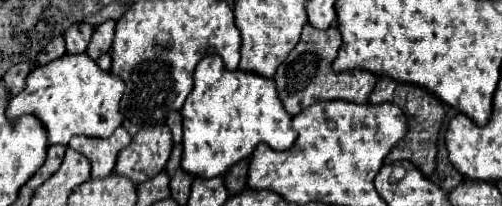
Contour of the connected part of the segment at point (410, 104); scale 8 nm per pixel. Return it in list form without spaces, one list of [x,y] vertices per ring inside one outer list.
[[[381,77],[375,91],[369,97],[371,103],[395,103],[407,117],[409,121],[409,131],[407,137],[403,137],[393,149],[391,153],[385,157],[385,163],[393,163],[393,161],[413,161],[413,165],[417,165],[417,169],[423,175],[431,175],[437,167],[437,139],[439,139],[439,129],[445,117],[445,105],[443,101],[439,101],[439,97],[435,97],[431,91],[419,87],[419,85],[411,85],[411,83],[401,83],[395,81],[391,77]]]

